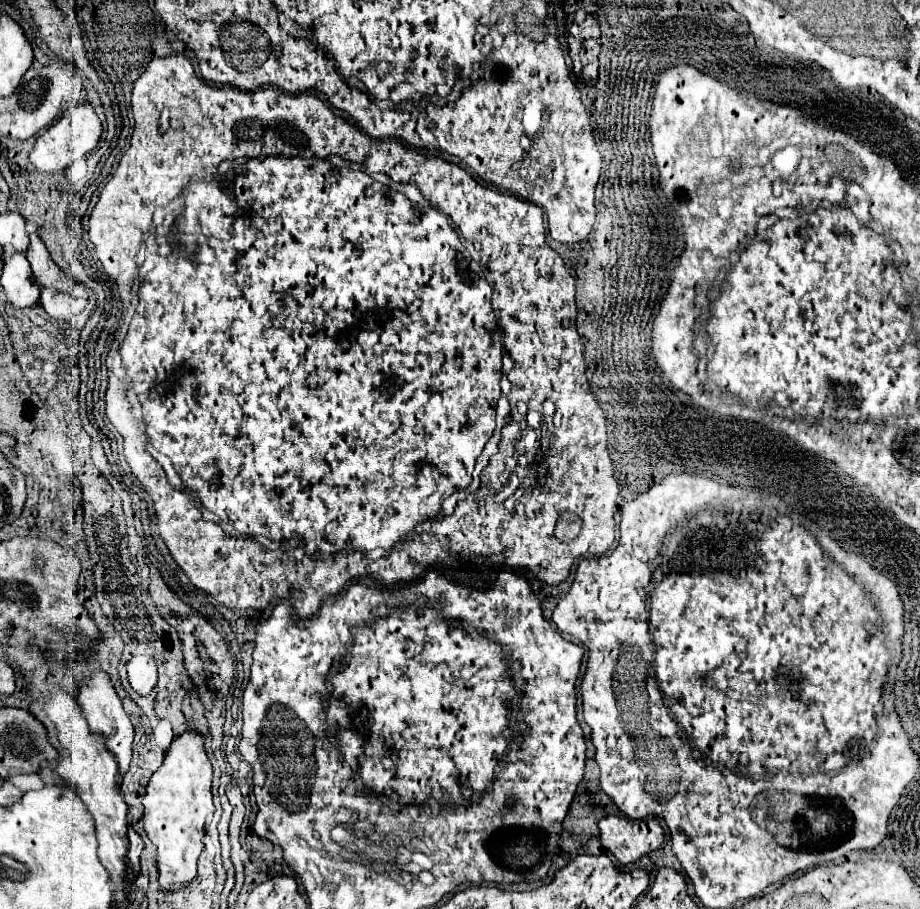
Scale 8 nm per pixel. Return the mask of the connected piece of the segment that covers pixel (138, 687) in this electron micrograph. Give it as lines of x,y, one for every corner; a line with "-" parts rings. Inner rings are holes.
133,656
127,662
127,676
131,690
139,696
147,696
157,684
157,666
151,656

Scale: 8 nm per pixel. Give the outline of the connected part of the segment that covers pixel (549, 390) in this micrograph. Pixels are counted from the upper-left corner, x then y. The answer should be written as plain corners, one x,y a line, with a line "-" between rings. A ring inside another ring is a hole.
179,54
179,56
153,58
153,60
149,62
147,70
145,70
145,72
135,80
135,84
133,84
131,110
133,110
133,118
135,118
135,128
133,128
133,136
131,136
131,146
129,146
129,150
123,154
123,158
119,160
119,166
117,166
115,176
113,176
113,178
105,184
105,188
101,190
99,200
97,200
97,204
95,204
95,208
93,208
91,216
89,216
89,240
95,244
97,258
101,260
103,270
105,270
105,272
107,272
107,274
117,282
117,284
131,286
131,284
136,284
139,280
139,290
137,290
139,304
137,304
137,308
135,308
135,316
133,316
133,320
131,320
131,324
129,324
129,332
127,332
127,336
125,336
125,340
123,340
121,348
119,348
119,346
115,346
115,342
111,344
111,346
113,346
113,348
111,348
111,350
113,350
113,360
109,360
109,364
107,364
107,368
109,368
109,370
105,370
105,372
101,372
101,370
99,370
99,374
101,374
101,378
103,378
103,382
107,382
109,386
119,386
119,381
121,381
123,383
123,388
129,388
127,392
128,399
131,404
131,408
129,408
129,410
131,410
134,417
140,419
143,423
145,434
147,434
147,444
146,450
137,450
137,452
135,452
135,450
125,450
125,454
123,454
123,456
125,456
125,462
129,464
129,468
131,468
133,476
135,476
141,484
145,484
145,492
149,492
149,496
153,498
155,516
157,516
157,532
159,532
161,540
165,542
165,546
169,548
169,554
171,554
171,556
173,556
173,560
177,562
177,566
179,566
179,568
189,576
189,580
191,580
191,584
193,584
193,586
201,588
203,592
207,592
209,596
213,596
219,604
223,604
223,606
227,606
227,608
231,608
231,610
265,610
265,608
267,608
270,602
274,599
285,598
287,602
291,602
291,606
295,608
297,616
301,616
301,618
305,620
305,618
311,618
311,616
319,610
321,600
327,600
327,598
331,598
331,596
337,596
337,594
341,592
341,588
343,588
349,580
361,578
361,576
369,576
369,578
373,578
373,580
375,580
375,584
379,584
379,586
393,586
393,584
399,584
399,582
413,582
413,580
417,580
419,576
423,576
431,566
444,563
451,554
457,554
463,562
471,562
471,560
475,560
474,558
477,558
478,556
485,556
485,558
487,558
487,556
493,556
493,554
501,554
501,556
503,556
503,567
508,568
509,570
527,570
527,572
529,572
531,576
535,576
537,580
541,580
541,582
545,582
545,584
549,584
549,586
557,586
559,582
565,582
565,580
567,580
567,576
569,576
571,566
573,566
573,562
575,562
575,560
579,560
579,558
591,558
591,556
595,556
595,558
597,558
597,556
604,556
610,553
619,544
619,538
621,537
619,532
621,509
616,529
615,518
613,518
613,516
615,516
615,498
617,498
617,494
619,494
619,484
617,484
617,480
615,480
613,462
611,462
611,458
609,458
609,450
607,450
607,420
605,420
603,410
601,410
601,406
597,404
595,396
591,394
589,384
587,384
583,347
581,342
579,342
577,328
575,328
575,314
577,314
577,308
575,308
575,280
573,280
573,276
569,274
567,266
563,264
561,256
559,256
553,248
549,248
549,244
545,242
543,210
541,210
541,208
537,208
537,206
535,206
535,204
531,204
531,202
519,200
519,198
515,198
515,196
509,196
509,194
501,194
501,192
497,192
497,190
483,188
483,186
481,186
481,184
477,184
477,182
473,180
473,176
471,176
471,174
467,174
461,166
451,164
451,162
447,162
447,160
443,160
443,158
423,156
423,154
419,154
419,152
415,152
415,150
405,147
401,141
389,139
387,142
384,142
379,139
370,139
370,136
361,132
357,126
353,126
353,124
349,124
345,118
337,116
337,114
335,114
327,104
323,104
323,100
315,94
307,94
306,92
300,94
287,94
287,92
281,92
281,90
277,90
277,88
265,88
265,90
255,90
255,92
245,92
245,90
237,90
237,88
215,88
215,86
207,84
203,78
197,78
197,74
195,73
195,70
193,70
193,66
191,66
189,58
185,58
185,56
181,56
181,54
-
281,154
285,154
285,156
309,156
309,160
305,160
305,158
281,158
-
329,154
339,154
343,160
357,162
357,164
361,164
368,172
386,174
396,183
413,182
413,184
421,190
421,194
423,194
425,198
427,198
427,196
435,196
435,206
437,206
437,208
441,208
441,210
437,210
437,208
433,208
433,206
427,206
427,208
425,208
425,206
421,206
421,210
419,210
419,204
413,204
405,194
401,194
401,192
397,192
397,190
393,190
393,188
389,188
389,186
385,186
385,184
381,184
381,182
373,180
373,178
371,178
371,176
367,176
363,170
353,170
353,168
349,168
349,166
333,166
331,162
321,160
321,158
325,158
325,156
329,156
-
243,156
249,156
249,158
253,158
253,156
269,156
269,158
253,158
253,160
247,160
247,162
239,162
239,164
231,166
231,168
229,168
227,172
223,172
223,174
219,172
219,174
211,176
209,180
195,182
195,184
191,184
191,186
189,186
187,196
179,200
179,194
181,194
183,186
185,186
193,176
209,176
209,172
213,172
213,168
217,168
217,164
219,164
219,162
223,162
223,160
237,160
237,158
243,158
-
169,192
171,192
171,200
173,200
173,196
177,196
177,200
175,200
175,202
171,202
169,212
167,212
167,216
165,216
163,224
161,224
161,226
157,226
155,234
151,234
151,236
145,240
145,244
147,244
147,250
145,250
145,262
143,262
143,266
141,266
141,268
138,268
135,262
135,257
137,256
137,252
139,252
139,246
141,246
141,242
143,242
145,232
151,228
151,216
153,216
153,212
155,212
155,208
157,208
157,206
165,206
165,204
167,204
167,200
169,200
-
455,228
457,228
457,232
459,232
465,240
471,240
471,242
473,242
473,246
475,246
474,262
473,258
471,258
471,254
469,254
469,250
467,250
464,243
459,240
459,234
455,232
-
502,338
505,340
505,350
511,354
511,358
513,358
513,362
515,362
515,364
513,364
513,370
509,372
509,380
511,380
511,384
513,384
513,390
512,388
501,388
501,386
499,386
499,382
501,382
501,374
503,374
503,362
501,362
501,358
503,358
-
507,398
511,400
511,414
513,414
513,420
515,420
515,422
519,420
519,422
521,422
521,430
523,430
521,442
515,442
515,444
531,444
531,456
537,456
537,440
541,440
541,424
544,424
547,428
545,428
546,433
553,434
553,436
549,438
549,452
553,452
553,456
549,456
549,460
545,460
545,464
549,464
549,466
541,466
541,469
544,469
542,469
542,472
539,470
539,477
541,477
542,482
541,484
531,484
529,494
527,494
527,490
525,490
523,494
519,494
519,492
517,492
517,494
513,494
511,498
501,500
501,502
481,502
481,512
479,512
479,505
477,502
471,497
467,498
468,496
466,495
466,491
457,490
468,490
468,492
473,492
477,491
481,487
481,472
488,465
490,457
498,451
502,428
507,423
511,422
509,412
510,403
-
495,410
497,410
496,429
-
441,504
442,514
451,514
451,516
443,516
439,522
433,522
433,528
431,528
431,532
427,532
427,536
409,536
409,540
403,540
403,536
411,534
411,532
415,530
415,526
417,526
417,524
421,524
421,522
425,522
425,520
437,520
437,518
441,516
-
305,544
310,544
309,557
306,555
304,549
-
377,548
382,548
385,552
389,552
391,548
393,548
393,552
391,552
389,556
385,556
385,558
369,560
367,553

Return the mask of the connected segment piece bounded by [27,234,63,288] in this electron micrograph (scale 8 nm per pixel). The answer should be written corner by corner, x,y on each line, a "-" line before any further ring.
29,234
29,238
31,238
31,244
29,244
29,250
27,250
27,260
33,268
37,284
59,288
61,280
63,280
63,270
51,260
43,240
37,234

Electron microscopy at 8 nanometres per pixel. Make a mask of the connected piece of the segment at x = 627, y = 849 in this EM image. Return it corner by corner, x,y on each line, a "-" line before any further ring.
609,814
603,816
597,826
601,830
601,844
611,850
621,864
639,860
643,854
657,850
665,840
665,832
655,818
631,820

